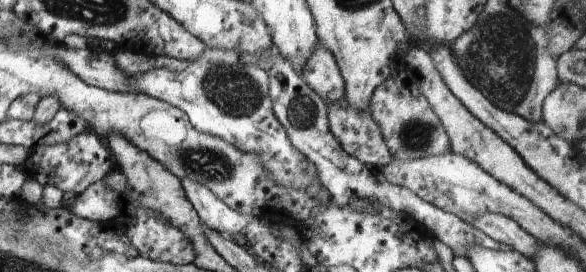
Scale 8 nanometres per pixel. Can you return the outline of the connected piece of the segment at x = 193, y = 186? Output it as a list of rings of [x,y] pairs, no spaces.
[[[186,178],[179,180],[184,196],[194,208],[203,227],[214,232],[220,232],[224,237],[230,238],[242,232],[250,220],[256,220],[254,214],[240,214],[228,208],[222,200],[218,200],[206,186],[198,182],[190,182]]]

